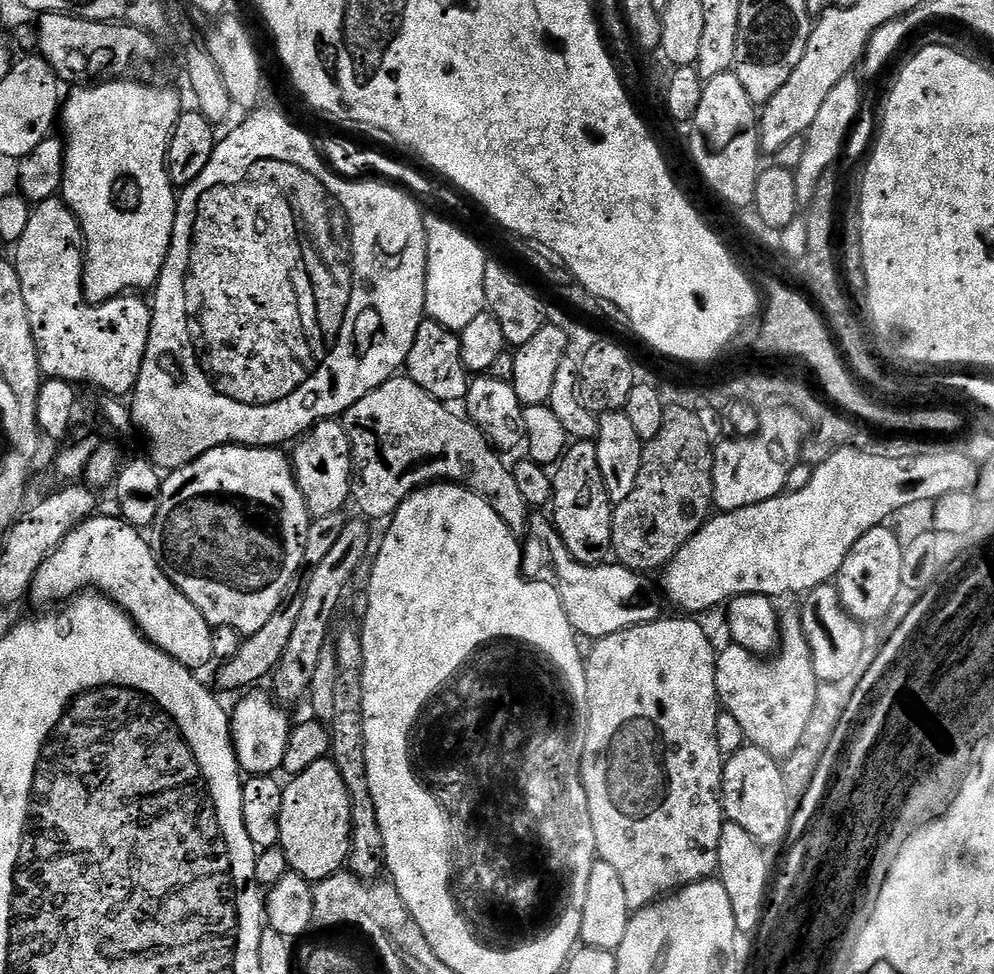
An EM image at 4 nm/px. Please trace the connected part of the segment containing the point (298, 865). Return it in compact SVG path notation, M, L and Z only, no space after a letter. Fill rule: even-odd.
M325 758L314 762L314 766L302 770L302 774L291 777L283 785L282 814L280 815L279 847L286 854L288 867L306 881L315 882L330 878L349 863L352 851L352 795L338 770L335 760Z

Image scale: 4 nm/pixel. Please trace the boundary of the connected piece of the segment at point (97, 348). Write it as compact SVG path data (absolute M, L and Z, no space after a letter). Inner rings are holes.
M63 199L43 200L33 207L30 222L14 246L14 252L18 282L22 286L22 298L26 302L41 373L49 380L66 380L73 386L89 384L92 388L101 388L112 398L127 397L136 387L146 358L146 346L150 342L152 309L149 301L144 301L140 294L115 296L101 304L90 304L85 300L84 234Z

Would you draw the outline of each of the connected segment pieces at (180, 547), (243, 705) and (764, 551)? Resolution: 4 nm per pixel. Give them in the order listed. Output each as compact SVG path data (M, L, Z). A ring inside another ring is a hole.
M226 444L222 448L215 448L202 454L186 466L171 469L163 477L160 486L158 514L151 526L151 535L153 534L150 536L151 543L158 549L159 559L162 561L163 570L170 578L170 582L174 582L174 586L178 590L182 590L182 594L186 594L186 598L190 598L190 602L194 602L194 606L198 606L200 613L208 619L208 623L213 628L230 626L241 637L254 634L258 630L262 630L262 626L266 626L266 622L272 617L274 610L278 610L278 602L282 598L286 586L290 586L290 582L297 579L296 571L304 564L304 547L306 546L310 513L302 490L296 481L296 473L292 470L292 461L285 453L283 456L280 452L283 451L276 446L257 448L243 444Z
M245 691L239 697L241 700L237 702L236 709L230 712L236 760L240 763L241 773L248 776L266 776L275 773L283 765L290 731L288 716L284 713L287 711L267 691L260 691Z
M948 446L941 447L941 450L938 454L925 454L923 458L882 458L880 454L870 454L869 452L864 452L861 448L843 448L842 450L838 450L837 452L831 453L828 459L821 460L819 464L815 465L814 471L812 473L812 477L810 478L810 486L806 486L802 490L798 490L797 492L785 491L783 494L775 496L774 498L770 498L766 502L762 502L761 504L754 506L746 506L744 509L734 510L733 512L725 512L721 511L719 514L713 515L711 518L707 520L702 526L702 530L698 530L698 534L694 534L694 538L690 538L690 542L686 542L686 546L682 546L682 550L678 550L678 554L675 556L672 561L668 563L668 565L663 569L662 575L664 575L664 584L662 583L662 592L665 597L668 596L673 600L674 603L677 604L680 608L685 608L685 613L688 614L700 614L696 612L708 612L711 608L716 608L719 606L727 605L729 600L733 600L736 596L745 596L746 594L762 594L763 596L770 596L773 598L781 598L780 596L788 596L791 592L801 592L801 594L807 594L812 591L813 588L817 588L820 584L829 583L835 577L836 573L839 572L840 567L842 566L842 562L846 562L846 554L850 554L850 550L854 546L854 542L858 542L858 538L862 538L862 534L866 534L866 530L870 530L871 528L879 528L885 522L888 522L888 519L891 518L895 512L900 512L903 508L912 508L915 504L924 504L927 502L935 502L940 500L944 495L954 494L955 492L967 492L969 490L975 489L977 487L977 479L978 479L978 464L968 457L967 453L964 450L958 450L955 452L954 449L948 448Z

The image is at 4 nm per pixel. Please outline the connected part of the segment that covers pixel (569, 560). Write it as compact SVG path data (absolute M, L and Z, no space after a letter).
M536 514L528 521L528 531L522 540L522 567L524 575L529 580L539 580L555 588L558 598L562 598L562 606L566 610L566 618L570 622L573 632L590 634L594 640L633 628L636 624L648 624L651 620L661 619L660 600L662 592L659 587L651 584L647 575L632 572L619 562L605 562L602 564L580 564L566 550L562 538L556 532L556 525L544 514Z

